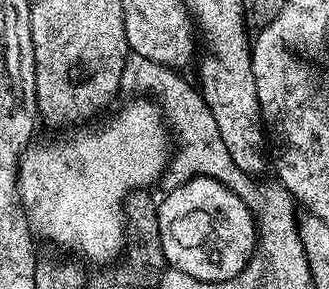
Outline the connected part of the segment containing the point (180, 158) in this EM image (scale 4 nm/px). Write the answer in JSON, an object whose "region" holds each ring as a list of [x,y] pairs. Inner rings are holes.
{"region":[[[130,53],[127,57],[125,69],[122,72],[120,89],[129,96],[143,96],[150,94],[163,111],[167,127],[173,137],[175,145],[171,159],[163,172],[161,186],[164,191],[180,187],[181,184],[197,177],[215,178],[238,196],[239,199],[252,210],[256,223],[263,221],[263,194],[271,190],[275,198],[279,198],[279,190],[283,184],[278,179],[263,179],[248,175],[236,166],[236,162],[225,148],[225,142],[218,131],[217,120],[209,112],[202,93],[183,78],[178,71],[171,67],[161,66],[156,61],[146,60],[143,56]]]}

